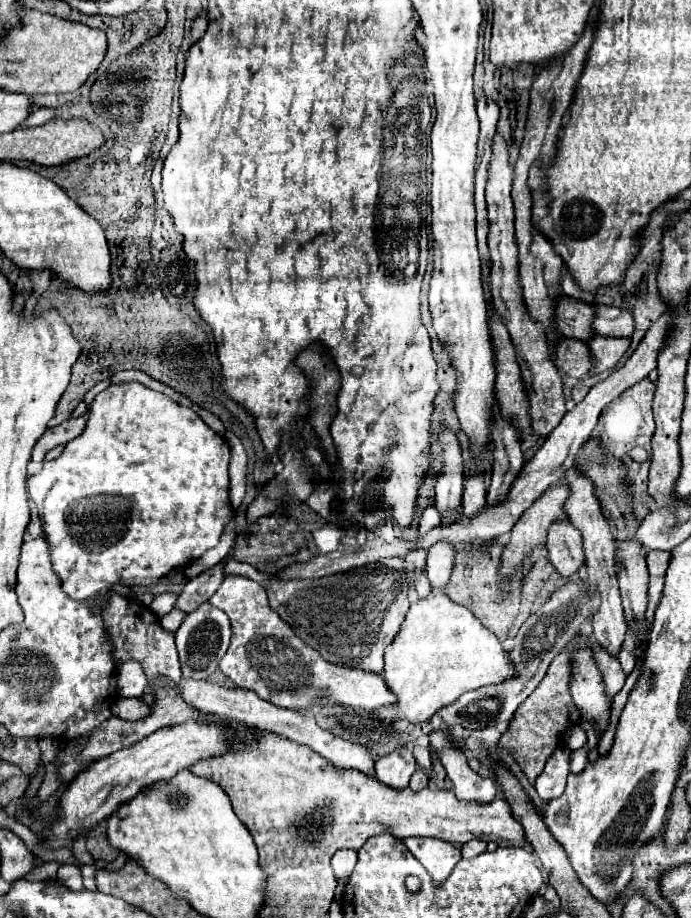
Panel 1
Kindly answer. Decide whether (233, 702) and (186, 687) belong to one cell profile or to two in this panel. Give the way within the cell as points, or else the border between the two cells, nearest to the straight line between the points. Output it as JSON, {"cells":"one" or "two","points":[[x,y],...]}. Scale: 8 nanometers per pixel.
{"cells":"one","points":[[200,703]]}

